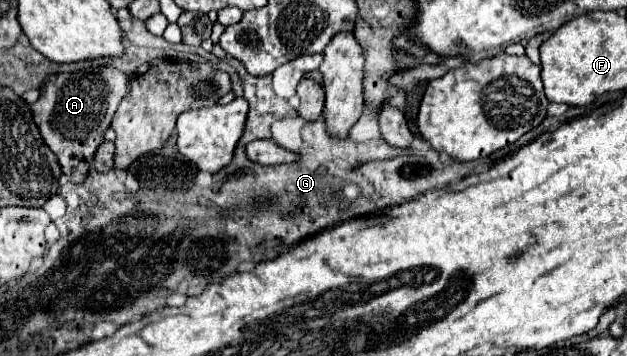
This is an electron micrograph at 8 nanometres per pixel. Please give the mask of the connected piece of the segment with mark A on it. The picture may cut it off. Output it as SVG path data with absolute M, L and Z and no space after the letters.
M103 64L95 70L91 68L91 70L53 74L39 88L41 96L31 106L35 124L45 144L57 156L63 168L63 174L73 184L85 182L93 164L95 150L105 142L103 134L111 126L111 118L115 110L119 108L119 102L127 98L129 82L131 82L131 76L127 72L121 72L111 64Z

